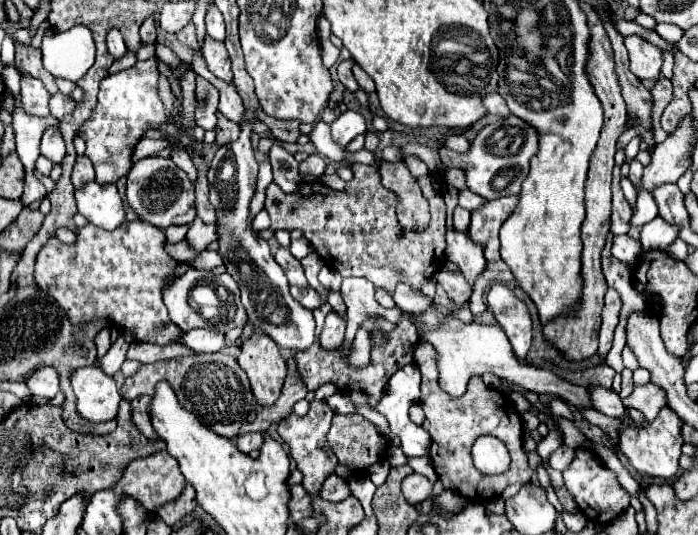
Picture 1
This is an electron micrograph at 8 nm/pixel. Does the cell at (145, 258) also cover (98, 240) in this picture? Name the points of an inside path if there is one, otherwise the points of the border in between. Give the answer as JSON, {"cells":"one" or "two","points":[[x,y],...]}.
{"cells":"one","points":[[143,259]]}

